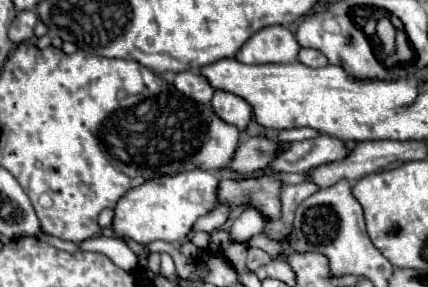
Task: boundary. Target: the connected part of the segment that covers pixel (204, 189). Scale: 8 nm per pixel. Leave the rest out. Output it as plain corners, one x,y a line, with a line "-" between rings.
183,171
177,175
155,177
123,195
115,207
113,227
119,237
129,237
141,245
149,245
155,239
181,241
189,235
195,221
201,215
211,213
217,207
219,175
211,171

